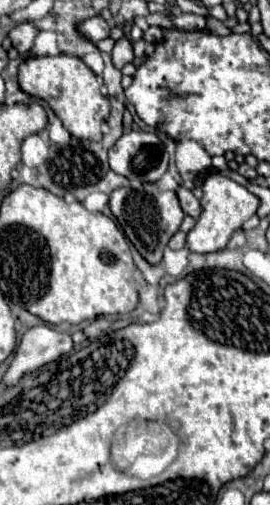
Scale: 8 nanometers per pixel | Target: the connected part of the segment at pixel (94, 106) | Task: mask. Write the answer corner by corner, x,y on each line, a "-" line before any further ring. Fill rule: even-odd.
64,53
56,57
30,57
18,67
18,85
24,93
44,99
72,137
102,139
102,123
110,113
110,103
108,97
100,93
96,75
82,63
82,59

